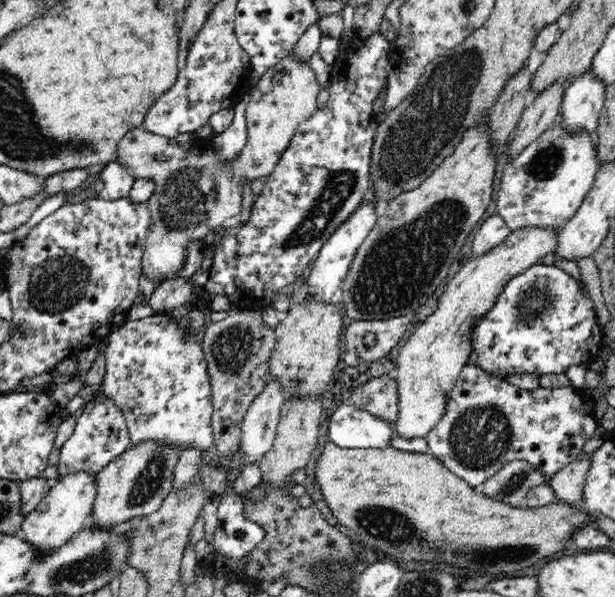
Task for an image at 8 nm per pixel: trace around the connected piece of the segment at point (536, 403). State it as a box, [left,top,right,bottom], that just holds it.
[423,365,599,487]

